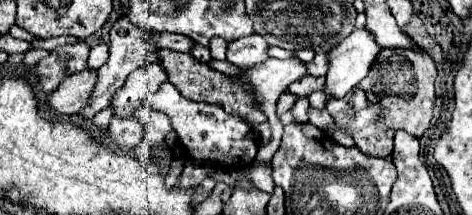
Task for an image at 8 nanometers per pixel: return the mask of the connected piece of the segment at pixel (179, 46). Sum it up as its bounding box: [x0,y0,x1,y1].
[154,33,194,53]

